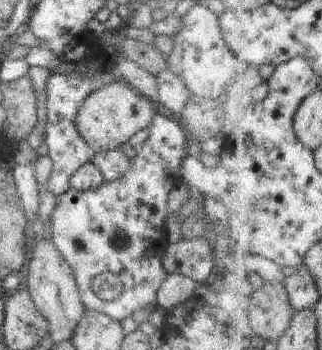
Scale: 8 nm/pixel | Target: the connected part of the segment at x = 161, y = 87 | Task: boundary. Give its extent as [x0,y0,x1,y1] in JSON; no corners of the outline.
[154,69,191,116]

